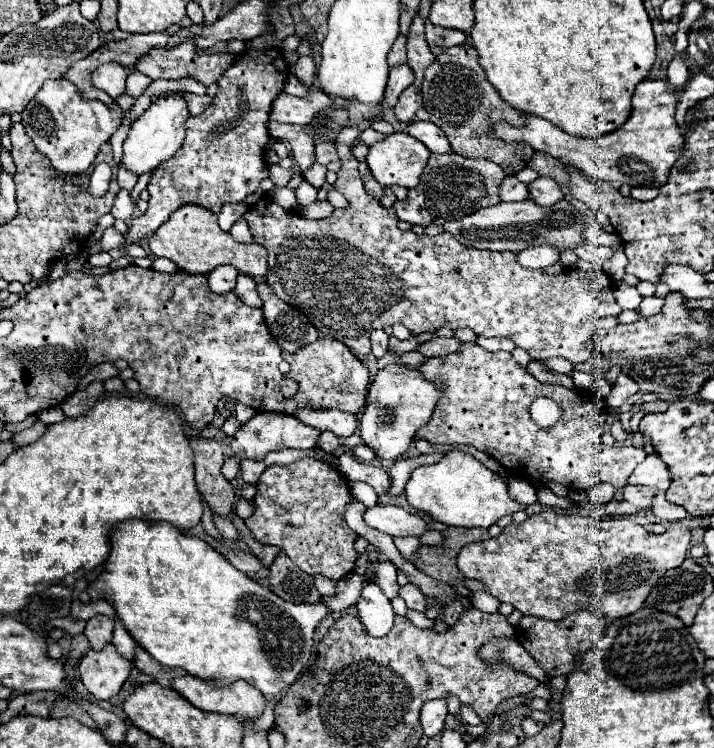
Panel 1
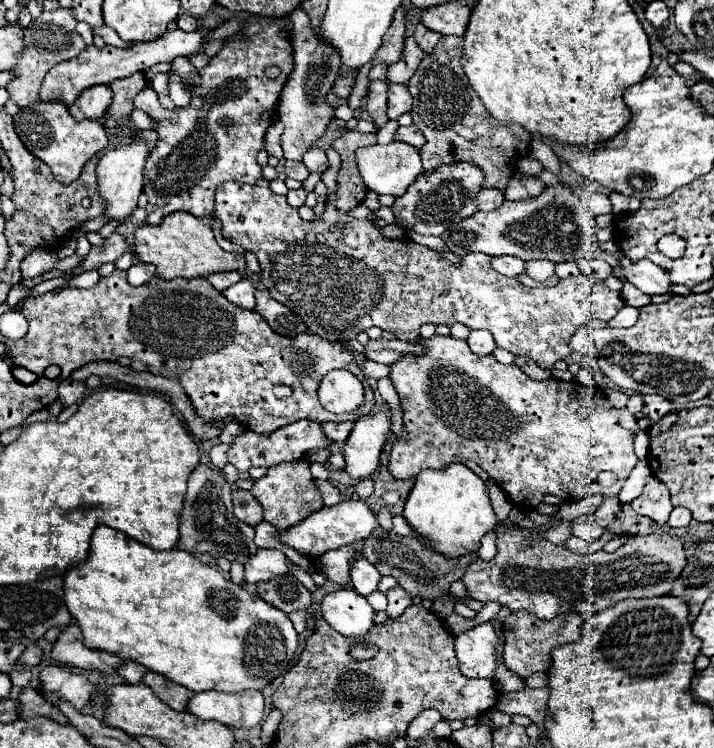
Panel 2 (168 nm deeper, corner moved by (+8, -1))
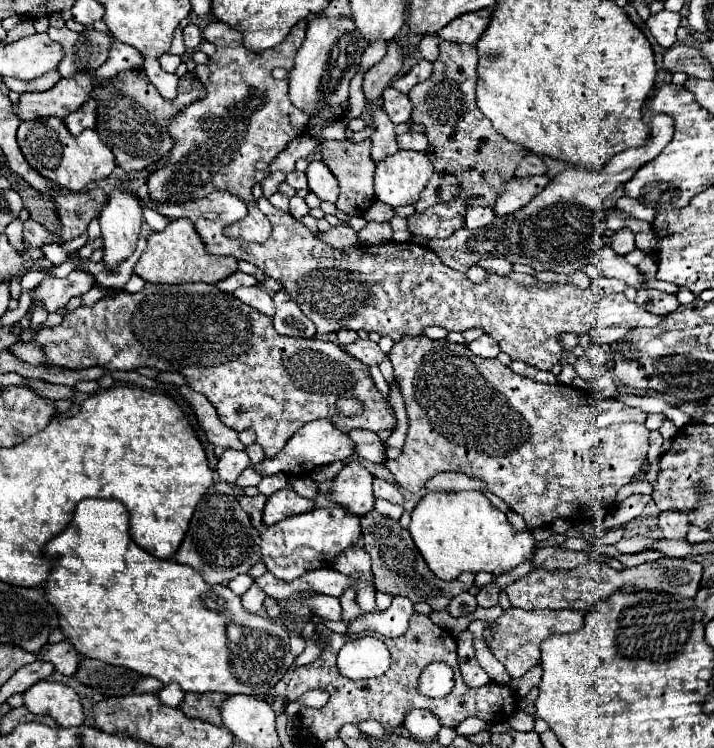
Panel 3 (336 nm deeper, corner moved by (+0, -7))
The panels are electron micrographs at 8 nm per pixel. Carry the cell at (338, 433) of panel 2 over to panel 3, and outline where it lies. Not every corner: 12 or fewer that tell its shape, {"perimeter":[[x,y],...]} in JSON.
{"perimeter":[[357,429],[355,451],[375,465],[387,459],[377,433]]}

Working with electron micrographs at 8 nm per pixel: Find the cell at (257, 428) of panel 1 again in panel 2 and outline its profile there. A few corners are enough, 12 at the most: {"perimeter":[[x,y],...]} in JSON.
{"perimeter":[[301,419],[259,435],[243,431],[227,459],[239,471],[303,459],[329,447],[321,425]]}

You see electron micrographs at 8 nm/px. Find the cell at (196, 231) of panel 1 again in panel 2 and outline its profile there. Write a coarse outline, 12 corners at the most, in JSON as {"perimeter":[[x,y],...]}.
{"perimeter":[[185,211],[135,231],[135,253],[163,279],[245,271],[207,219]]}

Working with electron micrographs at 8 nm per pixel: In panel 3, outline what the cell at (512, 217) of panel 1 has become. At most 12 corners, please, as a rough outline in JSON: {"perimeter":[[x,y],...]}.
{"perimeter":[[673,117],[645,147],[569,167],[521,211],[437,241],[447,267],[505,257],[575,273],[605,243],[603,199],[653,161]]}

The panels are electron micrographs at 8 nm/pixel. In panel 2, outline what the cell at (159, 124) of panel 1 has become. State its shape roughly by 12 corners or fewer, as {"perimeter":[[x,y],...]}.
{"perimeter":[[145,139],[105,151],[99,193],[109,219],[127,219],[143,193]]}

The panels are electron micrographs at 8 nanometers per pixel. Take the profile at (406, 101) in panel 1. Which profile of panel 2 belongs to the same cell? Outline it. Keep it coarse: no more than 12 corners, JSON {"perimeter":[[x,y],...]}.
{"perimeter":[[389,83],[387,117],[411,111],[407,85]]}

